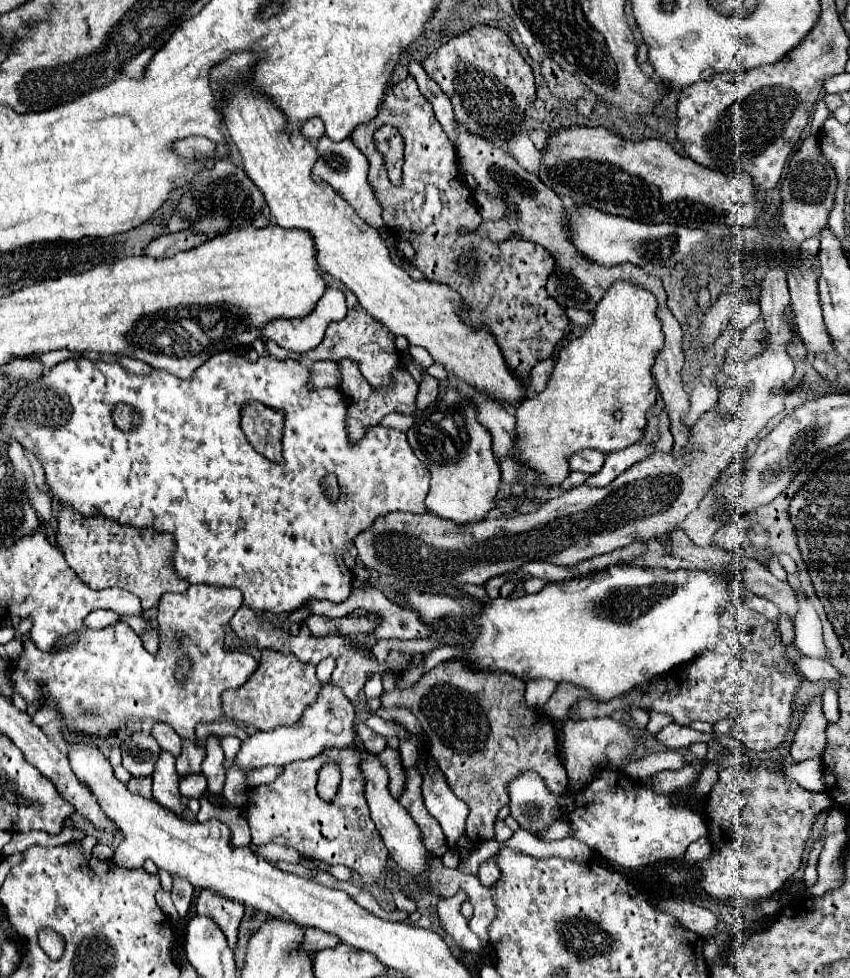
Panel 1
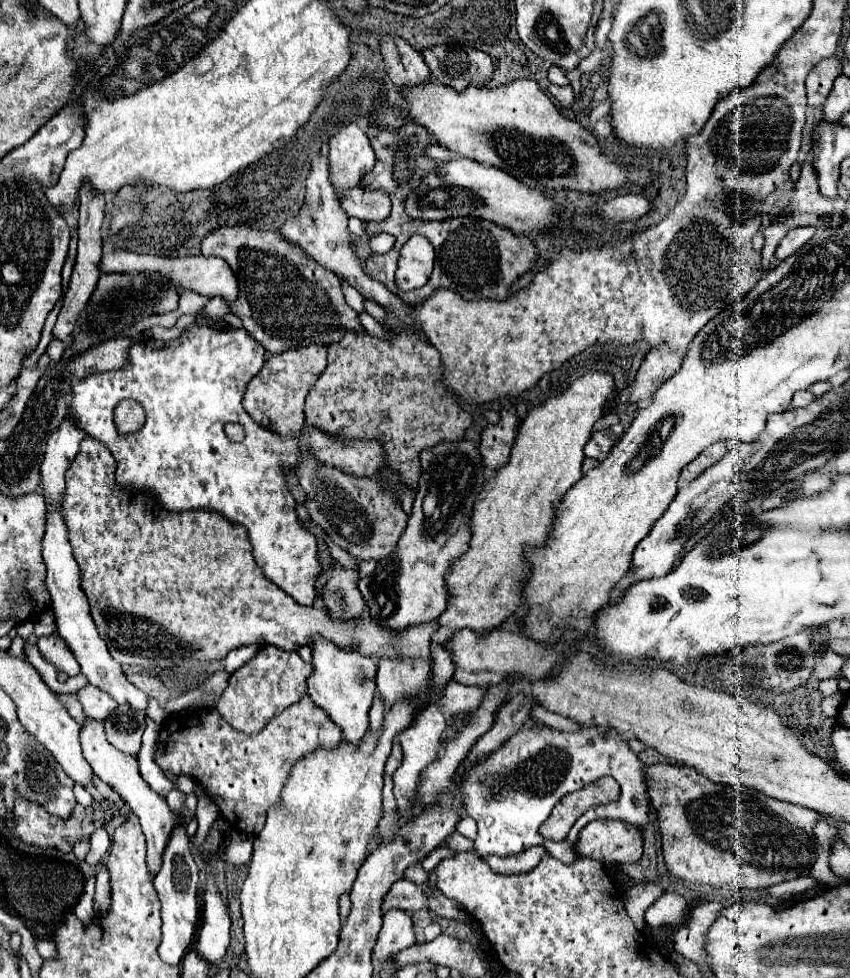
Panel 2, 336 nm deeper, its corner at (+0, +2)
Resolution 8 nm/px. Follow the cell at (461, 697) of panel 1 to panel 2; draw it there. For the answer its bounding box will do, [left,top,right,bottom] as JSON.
[539,777,619,841]

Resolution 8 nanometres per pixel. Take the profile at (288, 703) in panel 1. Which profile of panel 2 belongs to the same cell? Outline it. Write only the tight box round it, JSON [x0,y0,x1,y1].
[215,645,311,735]

